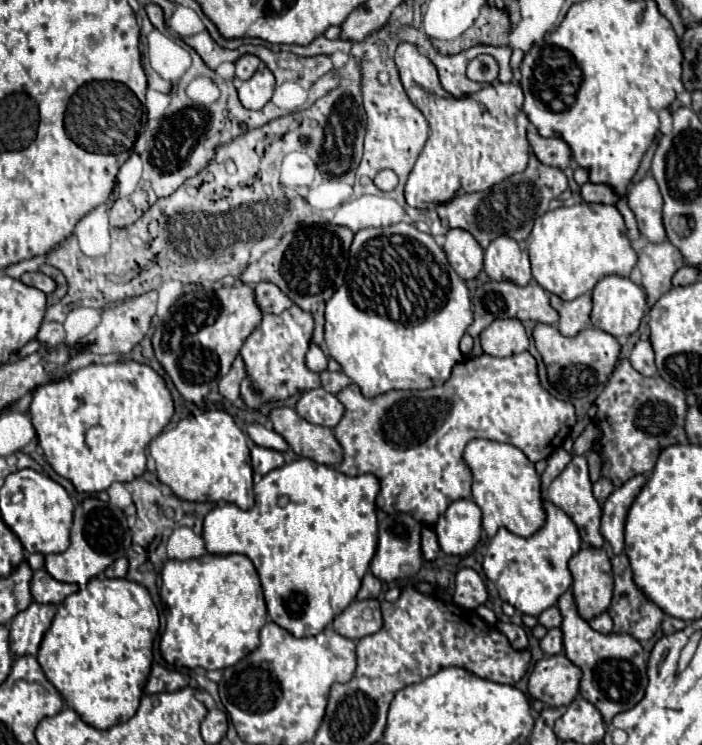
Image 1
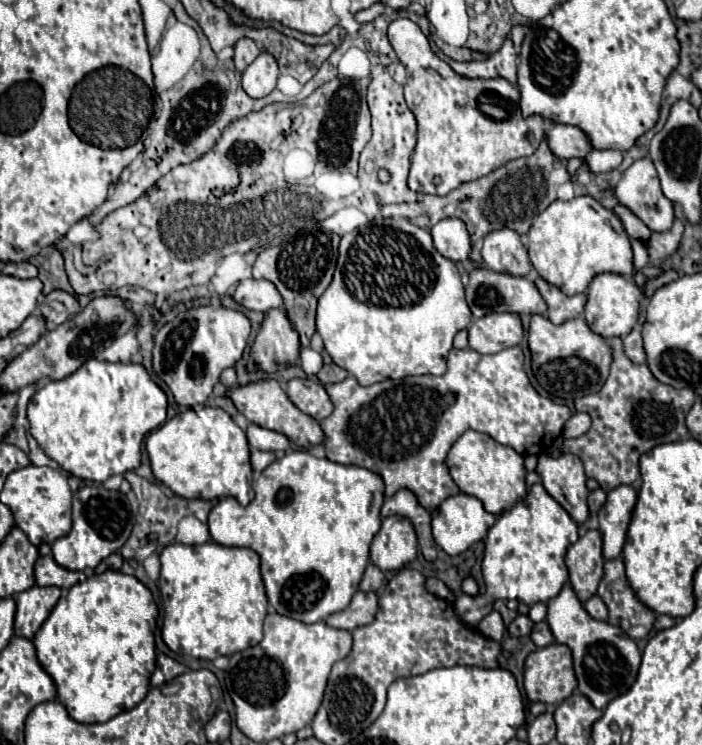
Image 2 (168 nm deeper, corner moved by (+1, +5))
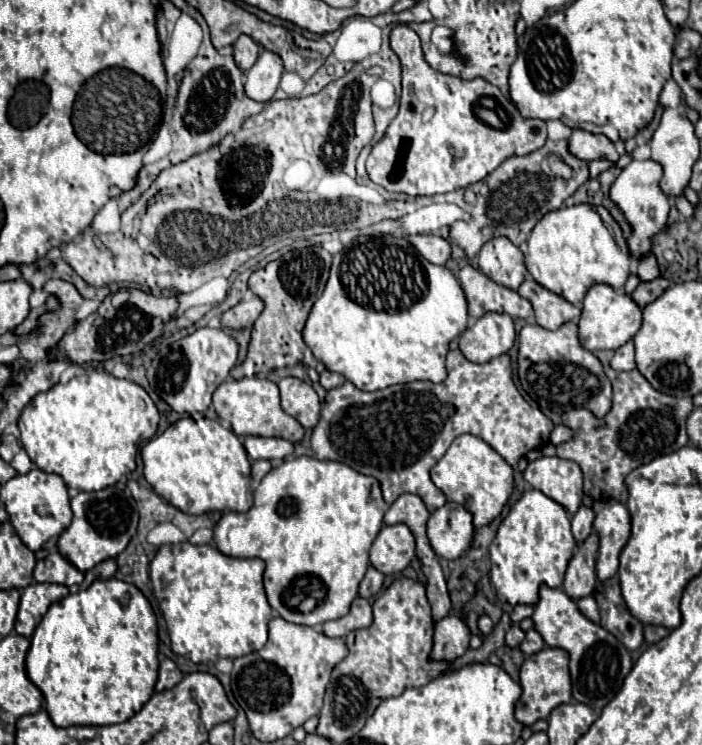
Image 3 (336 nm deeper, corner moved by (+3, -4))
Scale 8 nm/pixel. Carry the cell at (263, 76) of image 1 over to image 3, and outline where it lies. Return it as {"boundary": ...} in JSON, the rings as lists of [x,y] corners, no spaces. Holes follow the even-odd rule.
{"boundary":[[[261,49],[255,65],[245,73],[245,93],[261,103],[273,99],[279,79],[283,75],[283,61],[277,53]]]}

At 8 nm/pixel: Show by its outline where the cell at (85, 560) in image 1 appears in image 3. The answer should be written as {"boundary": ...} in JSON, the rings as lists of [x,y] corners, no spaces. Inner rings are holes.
{"boundary":[[[107,487],[93,493],[79,493],[71,499],[73,521],[59,537],[59,551],[79,569],[89,571],[97,563],[117,557],[129,543],[131,533],[137,529],[139,513],[133,499],[127,499],[123,491],[115,487]]]}

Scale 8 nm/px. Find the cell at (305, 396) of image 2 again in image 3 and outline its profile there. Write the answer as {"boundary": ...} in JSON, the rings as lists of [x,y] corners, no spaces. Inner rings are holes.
{"boundary":[[[285,377],[279,381],[281,407],[285,413],[295,417],[305,429],[311,429],[319,421],[321,403],[313,387],[297,377]]]}

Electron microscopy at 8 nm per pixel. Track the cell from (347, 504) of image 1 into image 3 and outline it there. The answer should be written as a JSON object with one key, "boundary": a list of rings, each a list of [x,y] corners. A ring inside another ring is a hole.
{"boundary":[[[297,457],[297,459],[287,459],[283,465],[271,469],[271,473],[267,473],[267,477],[263,477],[263,481],[259,483],[257,487],[257,495],[255,495],[255,503],[253,507],[247,511],[247,513],[225,513],[221,517],[221,521],[215,525],[215,543],[217,543],[217,549],[229,557],[259,557],[267,563],[267,569],[265,569],[265,591],[267,591],[267,599],[271,603],[271,607],[275,611],[279,611],[279,615],[285,619],[285,621],[291,621],[291,623],[299,623],[299,625],[321,625],[329,619],[339,619],[343,615],[347,615],[347,609],[351,605],[351,601],[357,597],[357,589],[359,589],[359,583],[369,567],[369,549],[371,549],[371,543],[375,541],[377,533],[381,531],[383,527],[383,513],[387,511],[383,507],[383,499],[377,495],[375,491],[375,497],[371,495],[371,487],[373,487],[373,477],[367,477],[367,475],[361,475],[357,473],[355,469],[347,467],[345,463],[337,463],[337,461],[321,461],[321,459],[315,459],[315,457]]]}

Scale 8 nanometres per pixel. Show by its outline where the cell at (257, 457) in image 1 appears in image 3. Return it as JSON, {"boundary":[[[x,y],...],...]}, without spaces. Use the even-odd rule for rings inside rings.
{"boundary":[[[253,461],[253,465],[251,465],[251,477],[253,477],[253,481],[259,483],[269,473],[269,469],[271,469],[269,461]]]}

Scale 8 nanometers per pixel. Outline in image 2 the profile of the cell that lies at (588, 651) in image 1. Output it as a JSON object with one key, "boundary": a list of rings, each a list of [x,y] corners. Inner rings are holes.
{"boundary":[[[565,584],[565,588],[547,602],[547,608],[547,624],[551,626],[555,640],[569,646],[573,652],[573,666],[581,694],[587,696],[595,708],[603,710],[613,698],[625,694],[633,686],[641,666],[641,652],[637,644],[625,636],[621,628],[591,618],[577,600],[571,584]]]}

